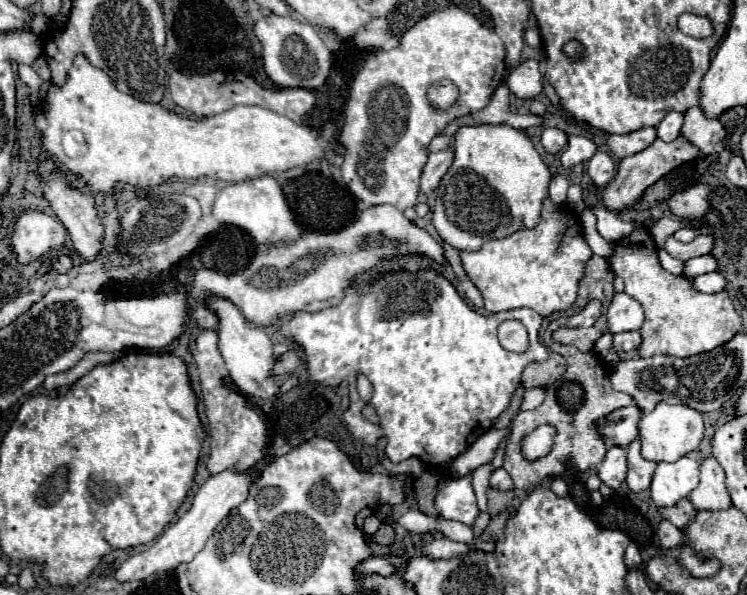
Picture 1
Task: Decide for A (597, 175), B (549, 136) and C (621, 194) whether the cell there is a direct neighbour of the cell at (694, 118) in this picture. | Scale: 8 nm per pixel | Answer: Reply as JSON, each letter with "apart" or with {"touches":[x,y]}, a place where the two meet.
{"A":"apart","B":"apart","C":{"touches":[693,144]}}

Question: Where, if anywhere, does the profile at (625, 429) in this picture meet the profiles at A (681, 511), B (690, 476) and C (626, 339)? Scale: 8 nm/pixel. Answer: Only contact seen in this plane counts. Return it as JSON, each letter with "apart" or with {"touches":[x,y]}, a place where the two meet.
{"A":"apart","B":"apart","C":"apart"}

